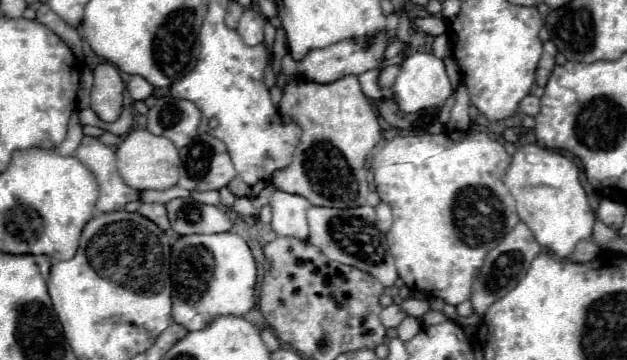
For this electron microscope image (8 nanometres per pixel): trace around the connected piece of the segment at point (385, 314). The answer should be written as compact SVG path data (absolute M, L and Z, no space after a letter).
M392 304L392 306L384 308L382 314L380 314L380 320L382 320L382 324L384 324L386 328L398 328L398 324L400 324L404 318L408 318L408 314L406 314L398 304Z

